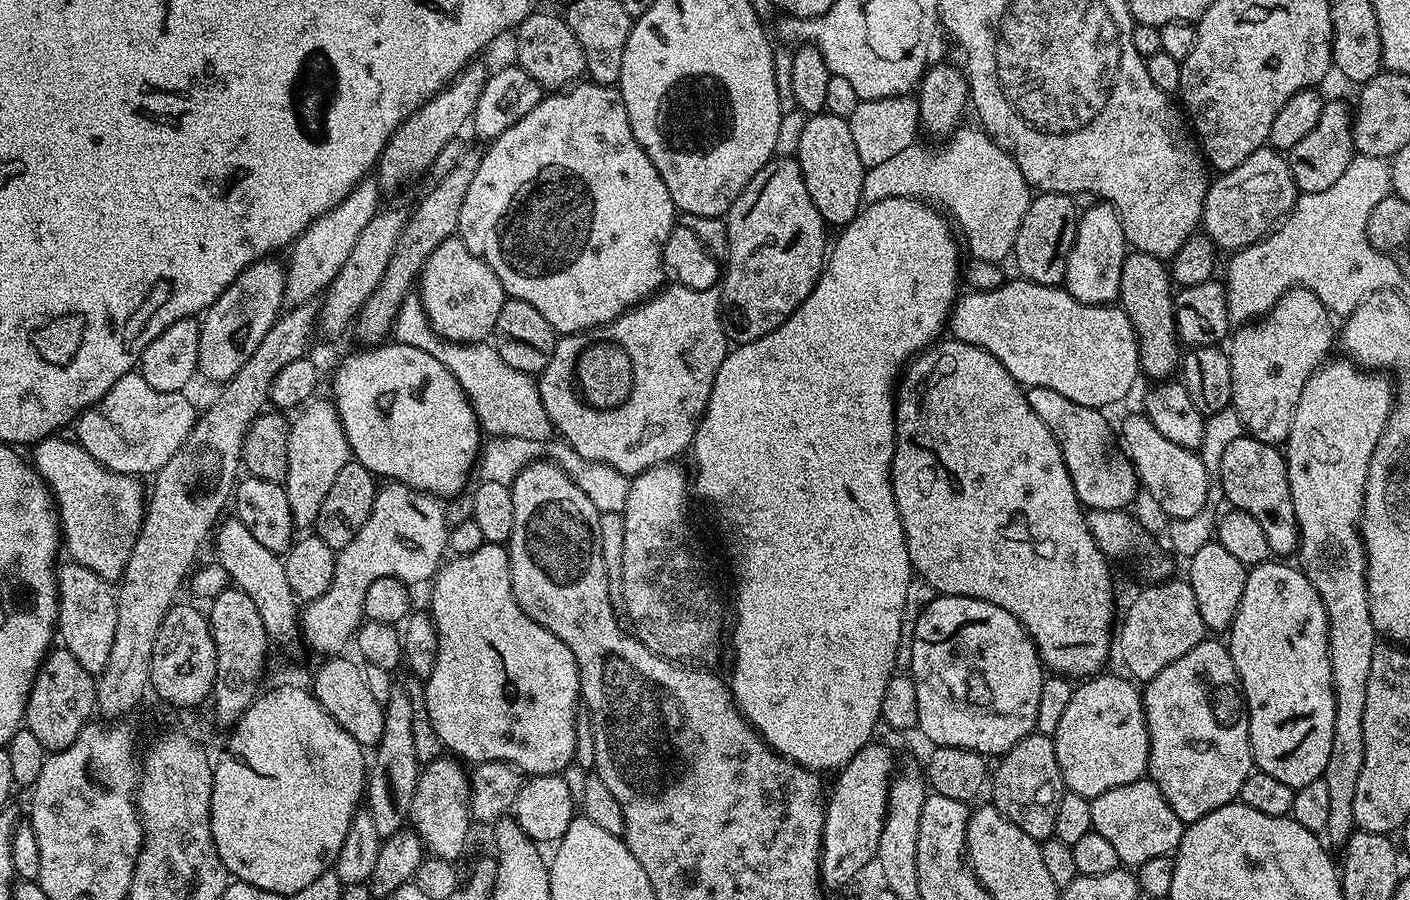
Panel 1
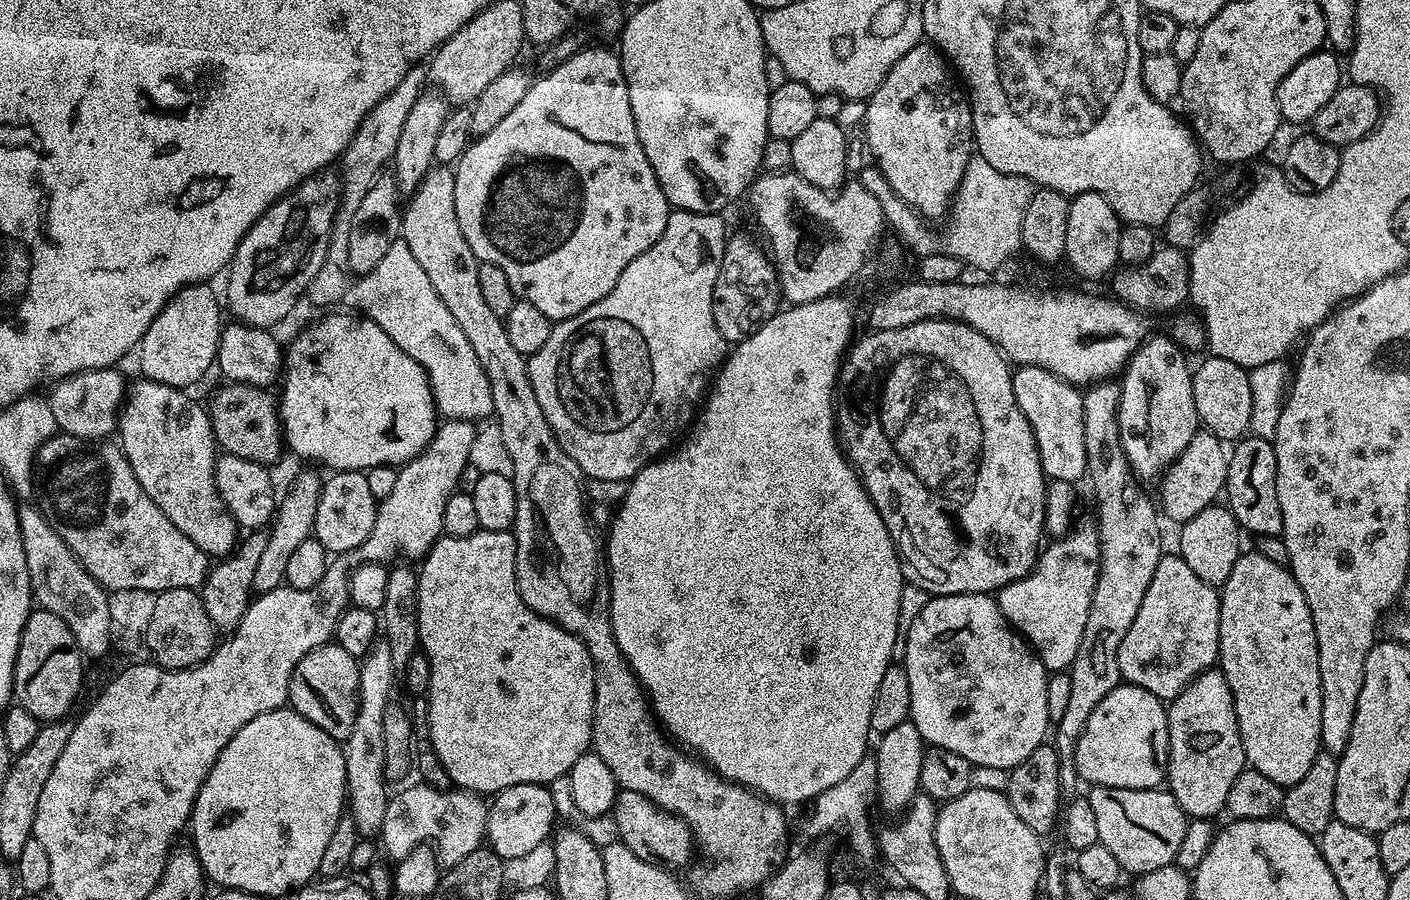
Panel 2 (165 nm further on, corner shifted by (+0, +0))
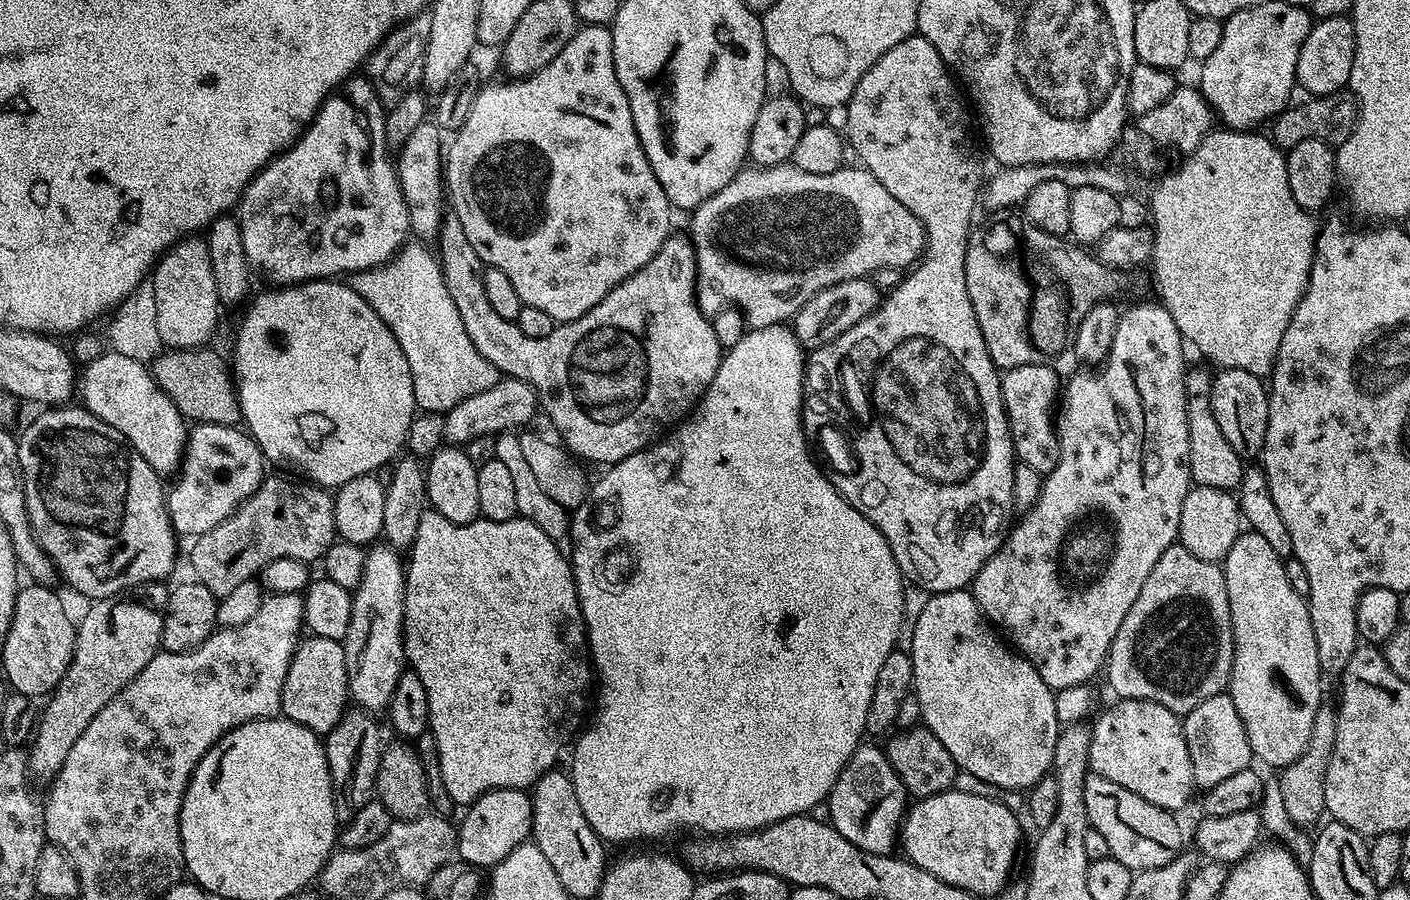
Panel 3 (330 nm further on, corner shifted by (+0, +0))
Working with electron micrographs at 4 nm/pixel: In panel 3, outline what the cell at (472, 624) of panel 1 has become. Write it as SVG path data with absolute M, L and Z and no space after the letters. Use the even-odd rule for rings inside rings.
M425 510L422 514L422 522L418 522L418 534L414 538L412 547L406 556L406 575L404 578L404 659L407 667L411 669L411 671L416 672L418 678L422 678L422 686L426 686L426 694L428 695L428 726L434 734L434 742L438 742L438 758L440 759L442 782L450 794L453 805L470 805L474 803L479 796L495 788L531 789L532 785L538 782L538 778L542 778L542 774L551 772L557 767L556 759L560 756L560 747L563 746L564 739L566 739L568 735L571 737L573 733L581 727L580 715L583 714L584 707L586 707L587 704L589 707L590 704L588 687L590 687L591 684L593 687L594 684L594 665L590 659L588 638L584 627L584 615L580 612L580 599L576 593L576 579L572 576L572 565L569 557L565 555L565 553L564 556L560 553L560 548L561 545L557 543L557 541L546 538L546 534L542 534L542 530L538 530L538 526L534 526L534 522L523 518L513 518L511 520L503 520L502 522L477 518L470 521L469 524L455 524L454 522L450 522L450 518L442 518L442 514Z

